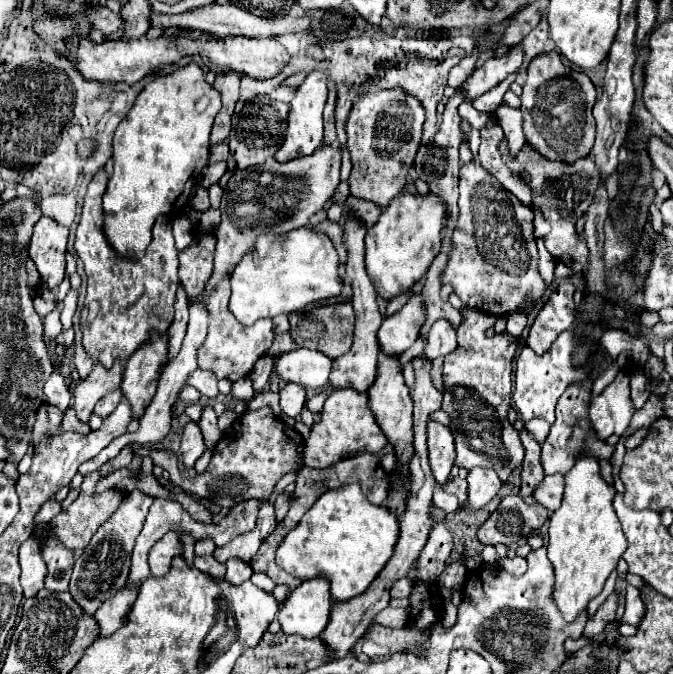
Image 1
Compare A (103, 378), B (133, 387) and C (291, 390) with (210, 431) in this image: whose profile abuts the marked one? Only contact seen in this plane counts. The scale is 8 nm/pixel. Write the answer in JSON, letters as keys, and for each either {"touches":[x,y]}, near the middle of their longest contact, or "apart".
{"A":"apart","B":"apart","C":"apart"}

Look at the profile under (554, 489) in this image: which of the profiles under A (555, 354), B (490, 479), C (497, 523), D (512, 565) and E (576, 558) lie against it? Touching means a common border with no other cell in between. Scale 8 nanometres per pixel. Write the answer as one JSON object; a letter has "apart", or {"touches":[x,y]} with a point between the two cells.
{"A":"apart","B":"apart","C":{"touches":[544,507]},"D":"apart","E":{"touches":[562,495]}}

